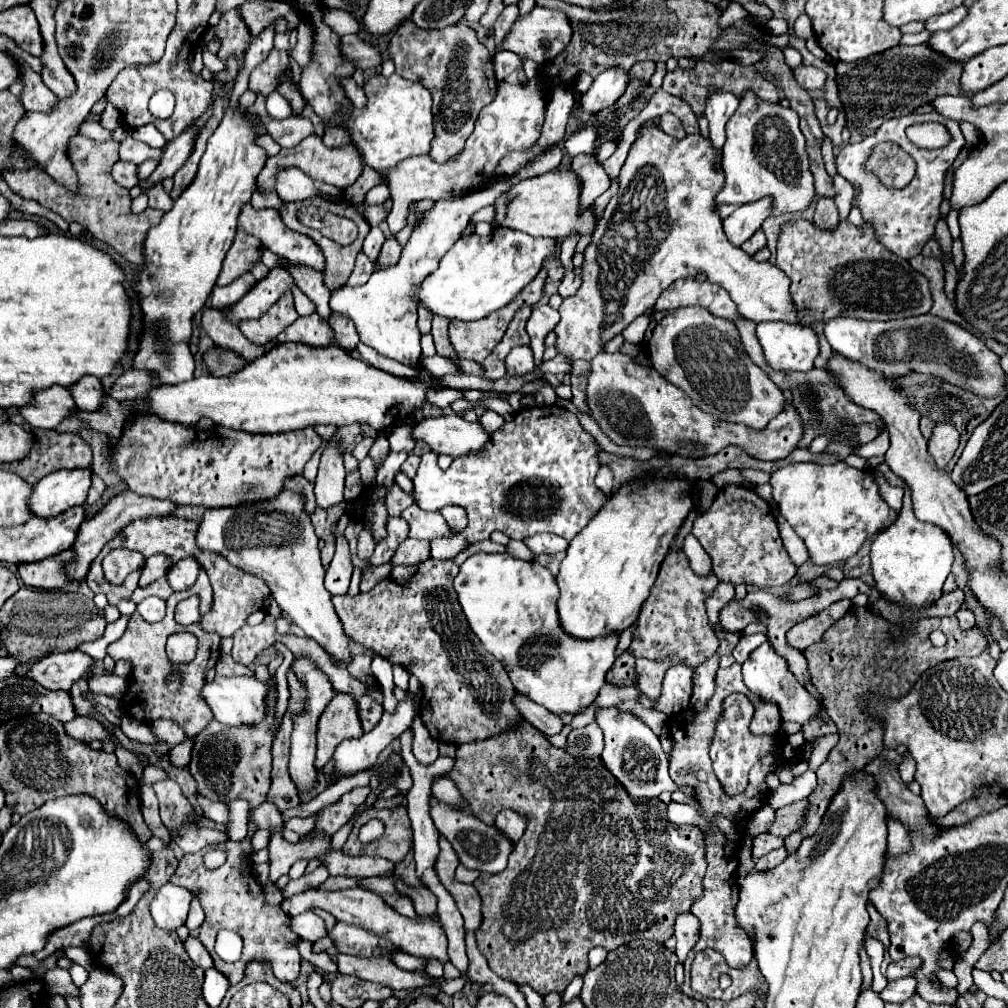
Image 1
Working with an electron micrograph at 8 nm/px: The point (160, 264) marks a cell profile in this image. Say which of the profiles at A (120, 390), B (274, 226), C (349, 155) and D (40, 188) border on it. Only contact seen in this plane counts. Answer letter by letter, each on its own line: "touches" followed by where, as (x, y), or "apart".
A: touches (145, 370)
B: touches (239, 213)
C: touches (260, 171)
D: touches (144, 237)

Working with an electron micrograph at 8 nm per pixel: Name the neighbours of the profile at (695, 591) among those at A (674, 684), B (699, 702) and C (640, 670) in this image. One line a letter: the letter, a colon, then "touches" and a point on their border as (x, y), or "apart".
A: touches (682, 664)
B: touches (705, 660)
C: touches (655, 660)

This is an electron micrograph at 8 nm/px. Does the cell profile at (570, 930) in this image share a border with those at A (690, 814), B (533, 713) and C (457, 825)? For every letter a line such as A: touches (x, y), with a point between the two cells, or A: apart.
A: touches (677, 824)
B: touches (535, 727)
C: touches (505, 866)

